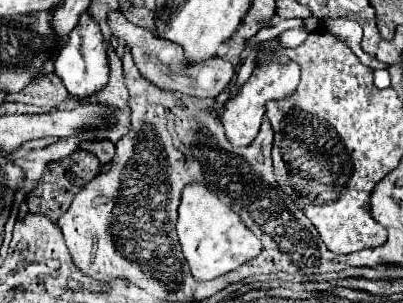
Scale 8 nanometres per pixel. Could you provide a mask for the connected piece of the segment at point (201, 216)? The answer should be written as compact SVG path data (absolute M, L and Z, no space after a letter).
M197 183L183 189L177 235L183 247L183 255L191 267L191 273L199 281L215 279L227 271L233 271L243 265L245 259L253 259L261 251L259 239L243 225L239 215L235 215L231 207L221 203L205 185Z

